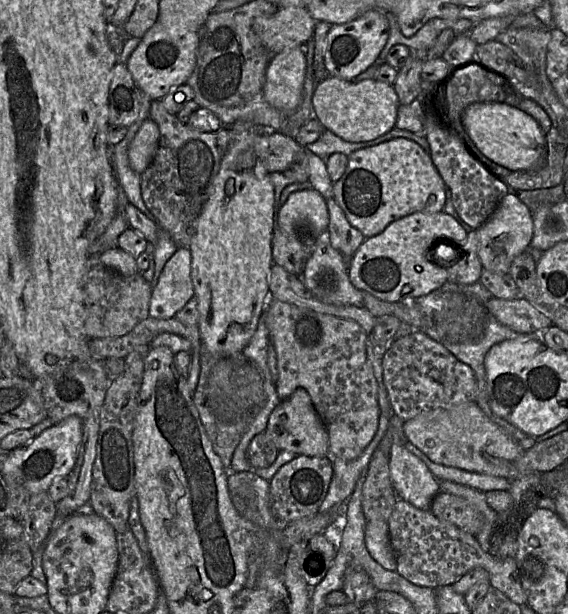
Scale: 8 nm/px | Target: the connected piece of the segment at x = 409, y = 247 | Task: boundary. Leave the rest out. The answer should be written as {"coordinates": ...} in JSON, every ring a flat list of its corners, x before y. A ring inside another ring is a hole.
{"coordinates":[[444,211,404,216,390,223,380,234,365,239,348,260,349,280,356,289,391,303,425,296,447,282,448,265,455,255,455,248,451,246,461,245,467,235,458,221],[438,244,446,247,441,263,433,257,433,249]]}

